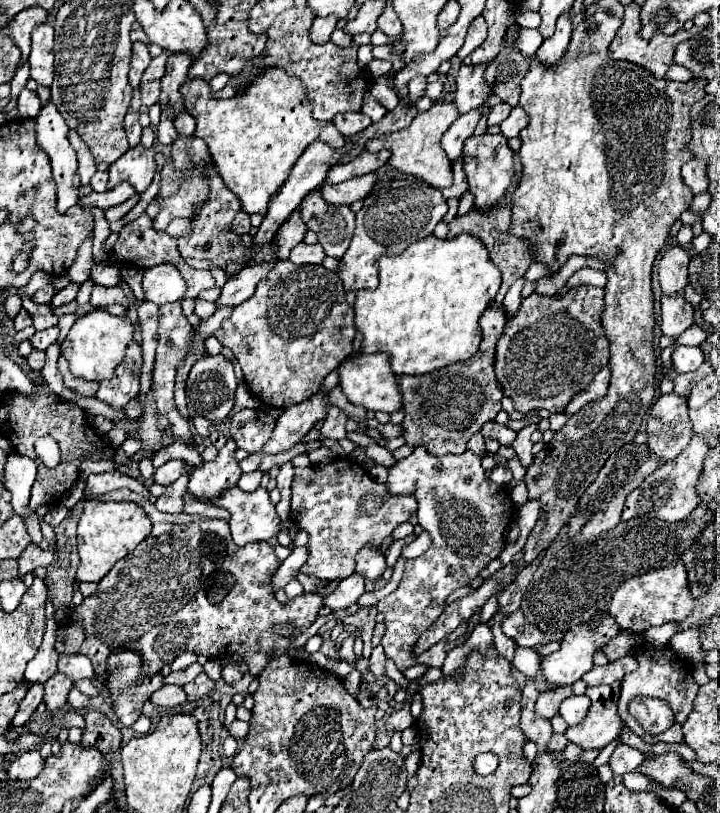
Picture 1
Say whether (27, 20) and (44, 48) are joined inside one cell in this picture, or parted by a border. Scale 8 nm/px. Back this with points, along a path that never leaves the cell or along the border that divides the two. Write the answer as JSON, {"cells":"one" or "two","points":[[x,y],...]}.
{"cells":"two","points":[[27,62],[31,53],[31,38],[33,30],[36,27],[42,26],[44,23],[47,23]]}

